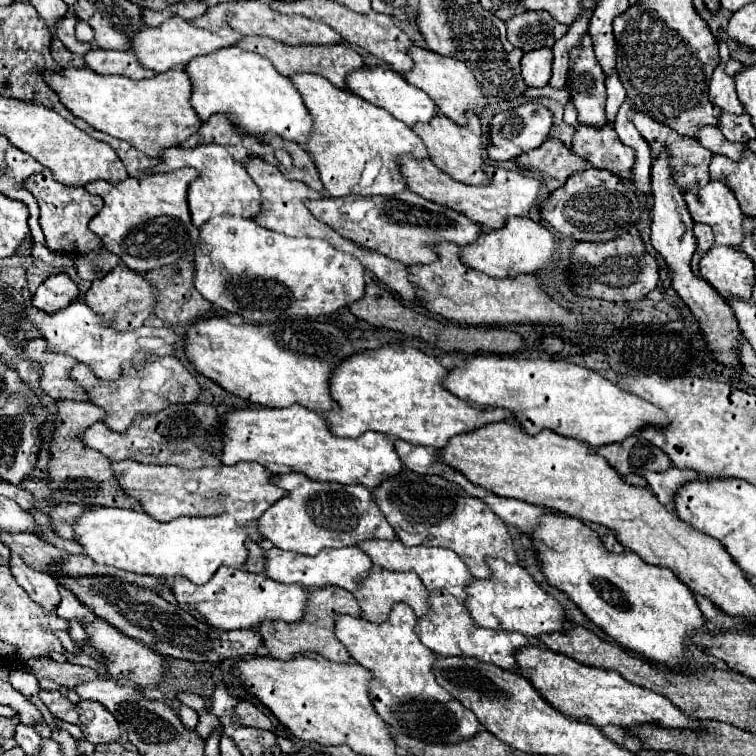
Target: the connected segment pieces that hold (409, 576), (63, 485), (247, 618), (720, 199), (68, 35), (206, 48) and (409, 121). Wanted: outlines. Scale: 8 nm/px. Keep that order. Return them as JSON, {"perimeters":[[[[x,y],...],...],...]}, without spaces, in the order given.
{"perimeters":[[[[372,567],[372,573],[368,579],[360,583],[360,589],[354,593],[360,609],[364,613],[364,619],[372,623],[384,623],[392,611],[392,605],[396,603],[408,603],[418,617],[426,617],[430,613],[430,599],[428,599],[428,589],[422,585],[420,577],[416,573],[396,573],[396,571],[386,571],[382,567]]],[[[58,401],[58,417],[56,417],[56,433],[50,445],[52,461],[48,463],[48,477],[52,481],[52,491],[58,501],[78,503],[78,505],[96,505],[96,507],[128,507],[140,509],[140,501],[130,497],[116,481],[112,471],[112,461],[98,451],[92,451],[84,445],[80,435],[90,425],[104,421],[106,411],[100,405],[92,405],[90,401]]],[[[220,567],[212,581],[204,585],[196,585],[184,577],[176,577],[172,581],[172,593],[178,599],[178,605],[192,613],[198,621],[204,621],[222,631],[236,629],[258,629],[264,621],[286,621],[298,623],[304,617],[304,609],[308,605],[310,591],[298,583],[286,585],[278,583],[264,573],[250,573],[246,569]]],[[[710,179],[704,187],[686,191],[684,201],[696,223],[706,223],[712,227],[716,245],[740,247],[744,213],[726,183]]],[[[66,13],[64,21],[60,25],[56,25],[56,37],[76,55],[86,55],[92,49],[92,43],[82,43],[76,39],[74,35],[74,25],[76,25],[76,17],[72,13]]],[[[172,17],[164,21],[160,27],[146,27],[132,39],[132,51],[140,59],[140,63],[146,69],[152,69],[156,73],[164,73],[170,69],[184,69],[194,57],[214,53],[218,49],[226,49],[242,41],[242,33],[236,29],[228,27],[216,27],[216,29],[200,29],[194,23],[182,19],[182,17]]],[[[364,67],[360,71],[354,71],[348,75],[348,81],[346,81],[348,89],[352,93],[356,93],[358,97],[366,99],[368,103],[376,105],[376,107],[382,107],[386,109],[392,117],[396,117],[398,121],[406,123],[406,125],[416,125],[416,123],[428,123],[436,117],[438,113],[438,107],[436,103],[418,87],[410,85],[408,81],[404,81],[404,77],[396,75],[392,69],[382,69],[382,67],[376,67],[376,69],[370,69],[370,67]]]]}

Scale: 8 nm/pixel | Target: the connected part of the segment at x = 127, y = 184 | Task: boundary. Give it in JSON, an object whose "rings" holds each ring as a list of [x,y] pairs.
{"rings":[[[196,169],[154,173],[142,179],[128,177],[120,183],[94,181],[86,191],[104,199],[102,211],[90,221],[90,229],[102,239],[110,253],[116,253],[132,271],[148,273],[182,259],[198,243],[200,231],[192,225],[186,201],[188,185],[198,177]]]}

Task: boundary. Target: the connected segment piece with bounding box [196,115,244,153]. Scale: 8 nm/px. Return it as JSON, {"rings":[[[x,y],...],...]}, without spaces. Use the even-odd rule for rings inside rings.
{"rings":[[[212,115],[206,123],[202,123],[200,133],[196,133],[200,143],[220,143],[232,153],[232,137],[244,137],[232,127],[232,123],[224,115]]]}

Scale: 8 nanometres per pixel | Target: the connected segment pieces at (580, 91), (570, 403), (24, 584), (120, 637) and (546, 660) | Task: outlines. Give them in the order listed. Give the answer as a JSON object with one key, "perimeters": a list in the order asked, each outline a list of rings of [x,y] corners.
{"perimeters":[[[[584,35],[584,41],[572,49],[572,69],[568,71],[568,93],[578,111],[578,125],[602,129],[606,119],[606,89],[604,71],[594,57],[592,41]]],[[[476,355],[468,359],[466,367],[452,369],[444,385],[470,405],[510,409],[528,433],[552,429],[592,447],[620,443],[644,427],[662,429],[668,425],[668,417],[660,407],[620,389],[588,367],[568,361]]],[[[10,555],[10,571],[16,577],[18,585],[30,595],[32,601],[44,605],[46,611],[52,611],[60,603],[60,593],[56,587],[56,579],[48,573],[34,571],[32,567],[24,565],[20,555]]],[[[96,619],[94,623],[90,623],[86,627],[86,631],[88,631],[88,641],[92,643],[92,647],[106,657],[110,677],[122,677],[124,675],[124,677],[132,679],[138,687],[150,687],[150,685],[160,683],[162,673],[164,673],[164,663],[162,663],[162,657],[156,651],[144,647],[136,639],[126,637],[124,633],[120,633],[114,625],[110,625],[104,619]]],[[[530,645],[528,649],[520,649],[516,655],[516,661],[520,669],[524,669],[524,677],[532,681],[532,685],[544,695],[544,699],[562,711],[564,715],[576,717],[580,721],[588,721],[598,727],[606,725],[618,725],[618,727],[634,727],[634,725],[646,725],[654,723],[660,727],[680,727],[680,729],[700,729],[700,721],[688,717],[684,711],[676,709],[672,701],[664,699],[662,695],[642,689],[640,685],[634,685],[626,681],[620,673],[612,669],[600,669],[582,665],[562,653],[556,653],[552,649],[542,649]]]]}

